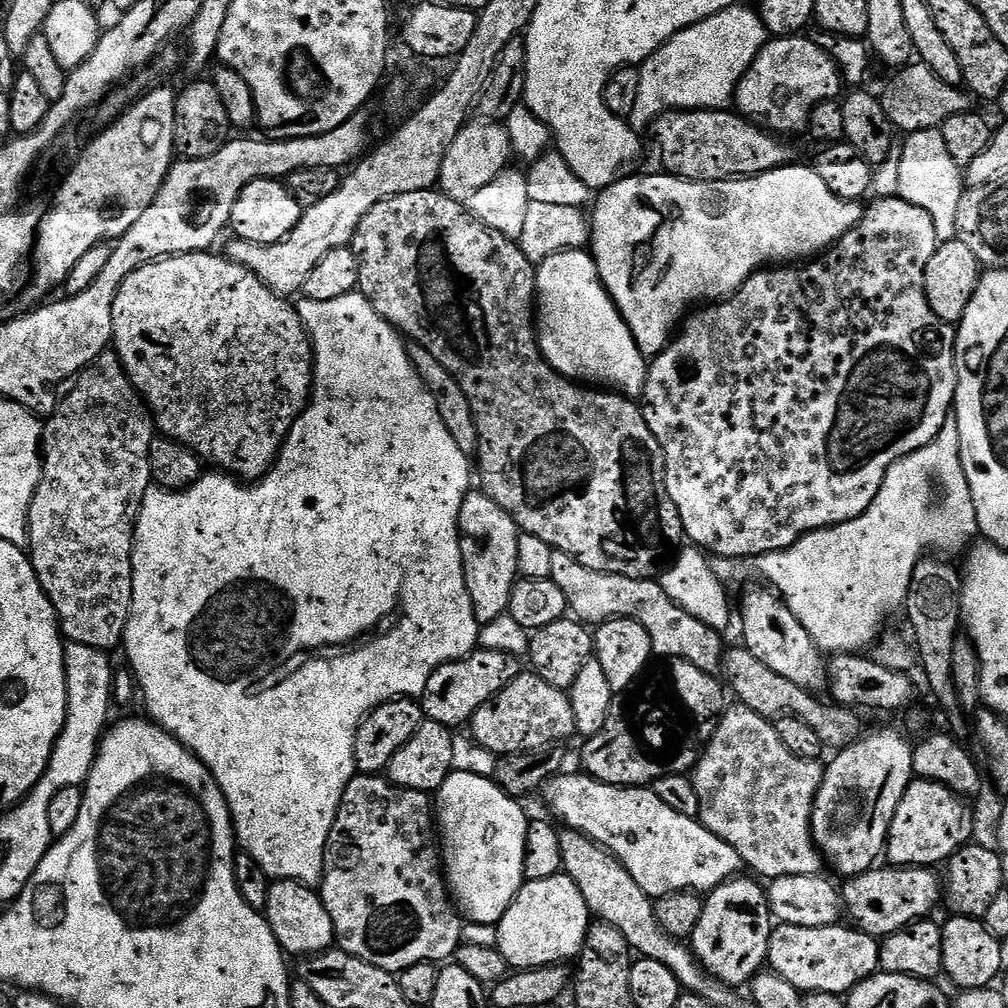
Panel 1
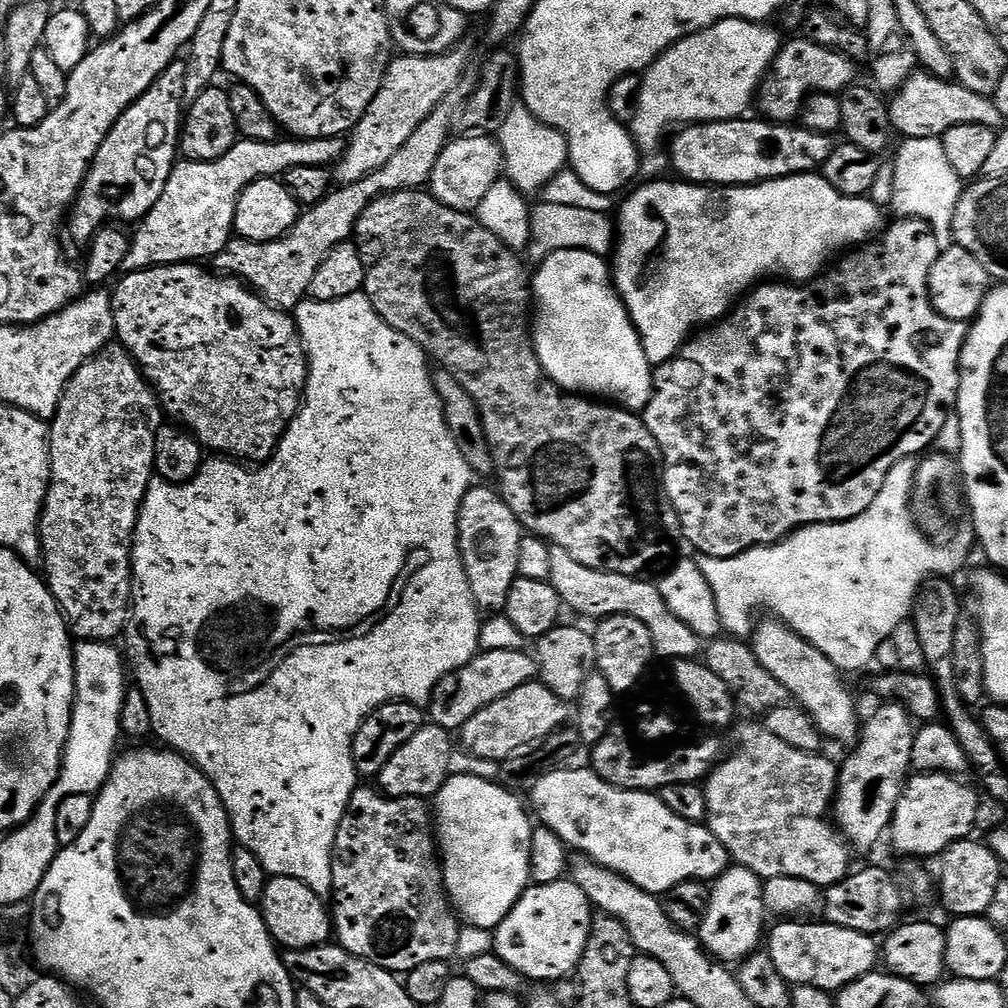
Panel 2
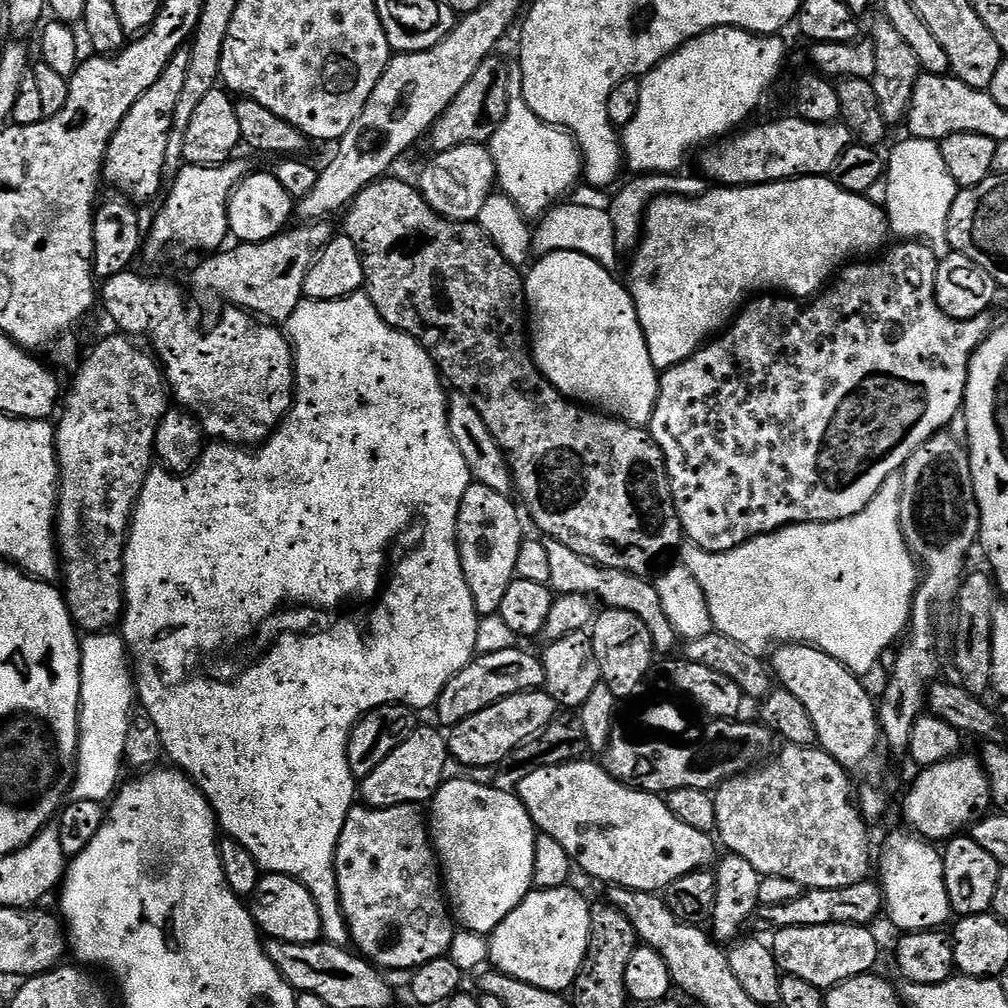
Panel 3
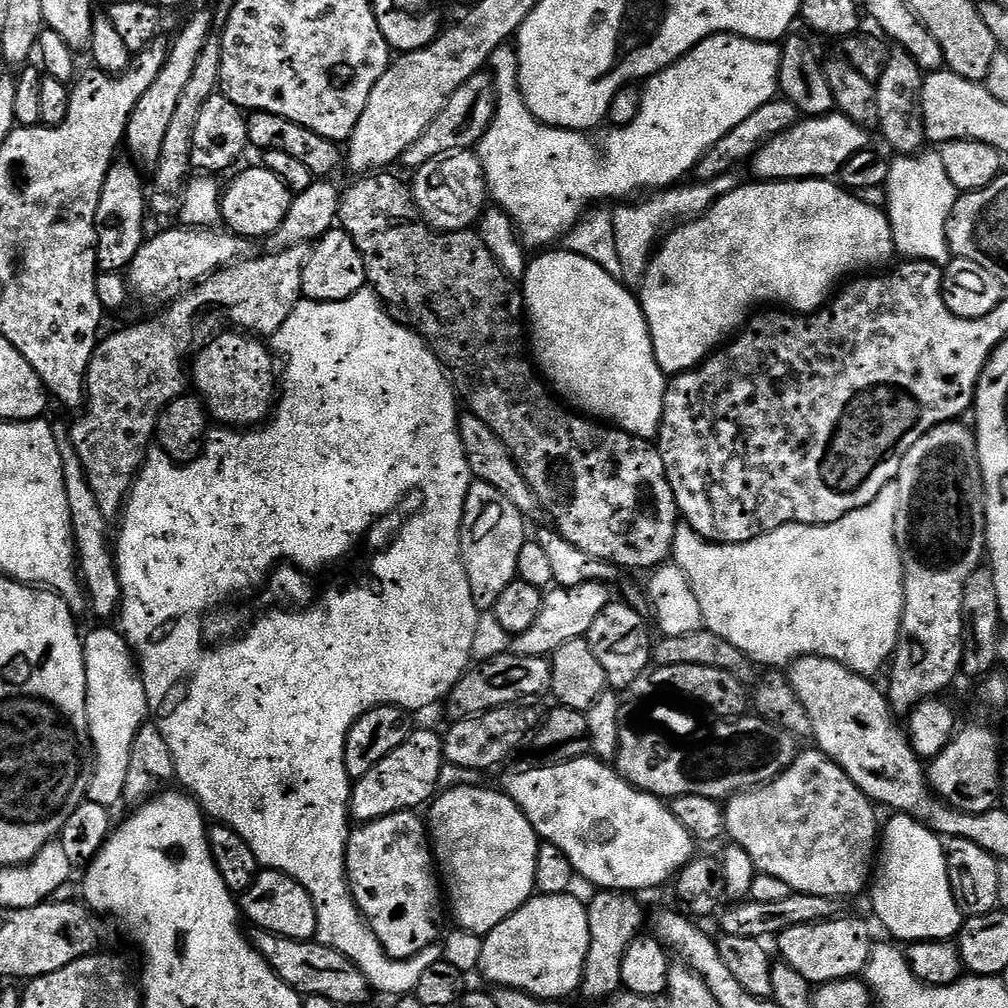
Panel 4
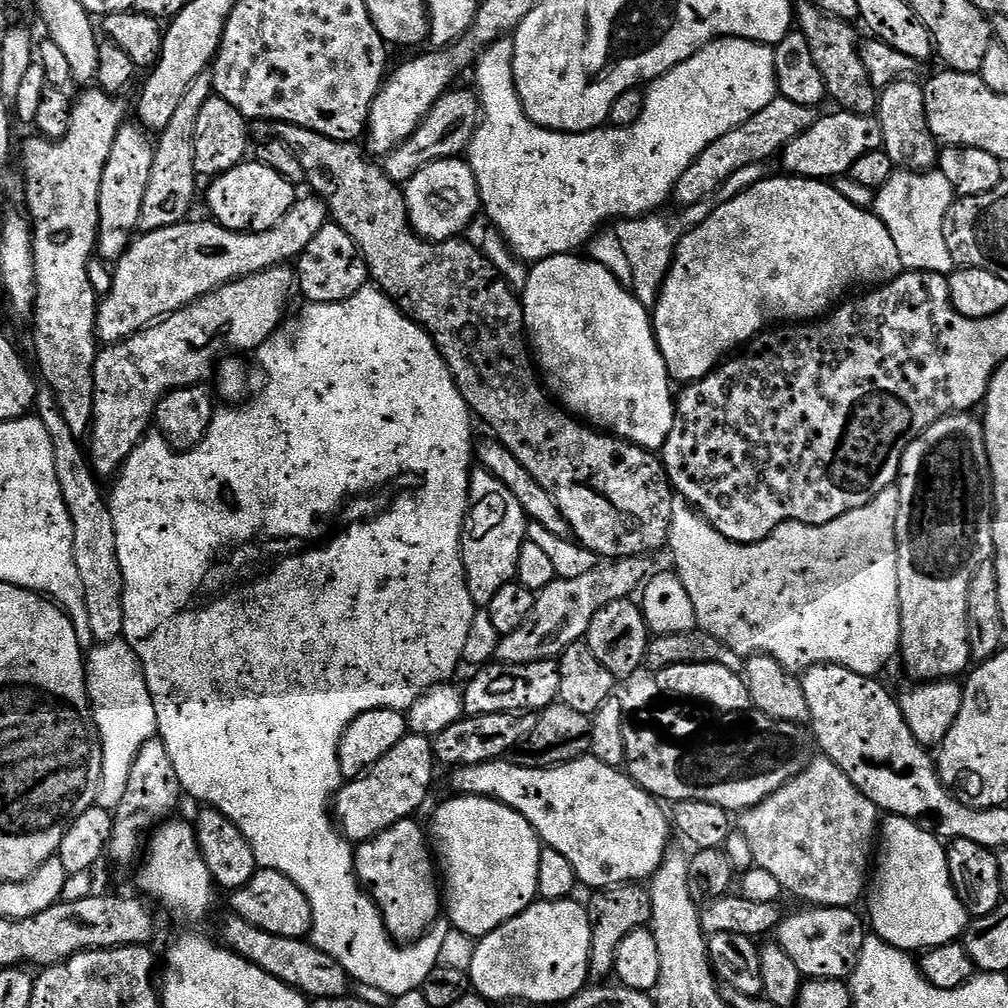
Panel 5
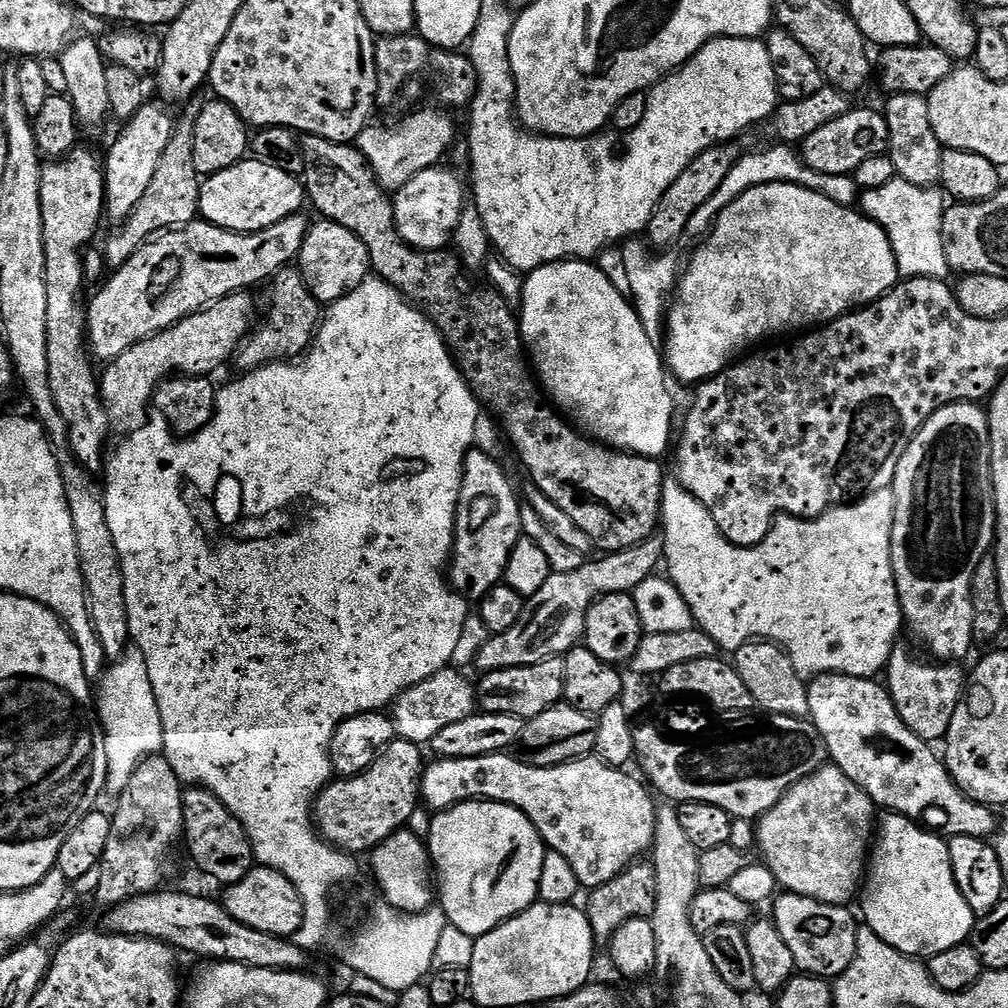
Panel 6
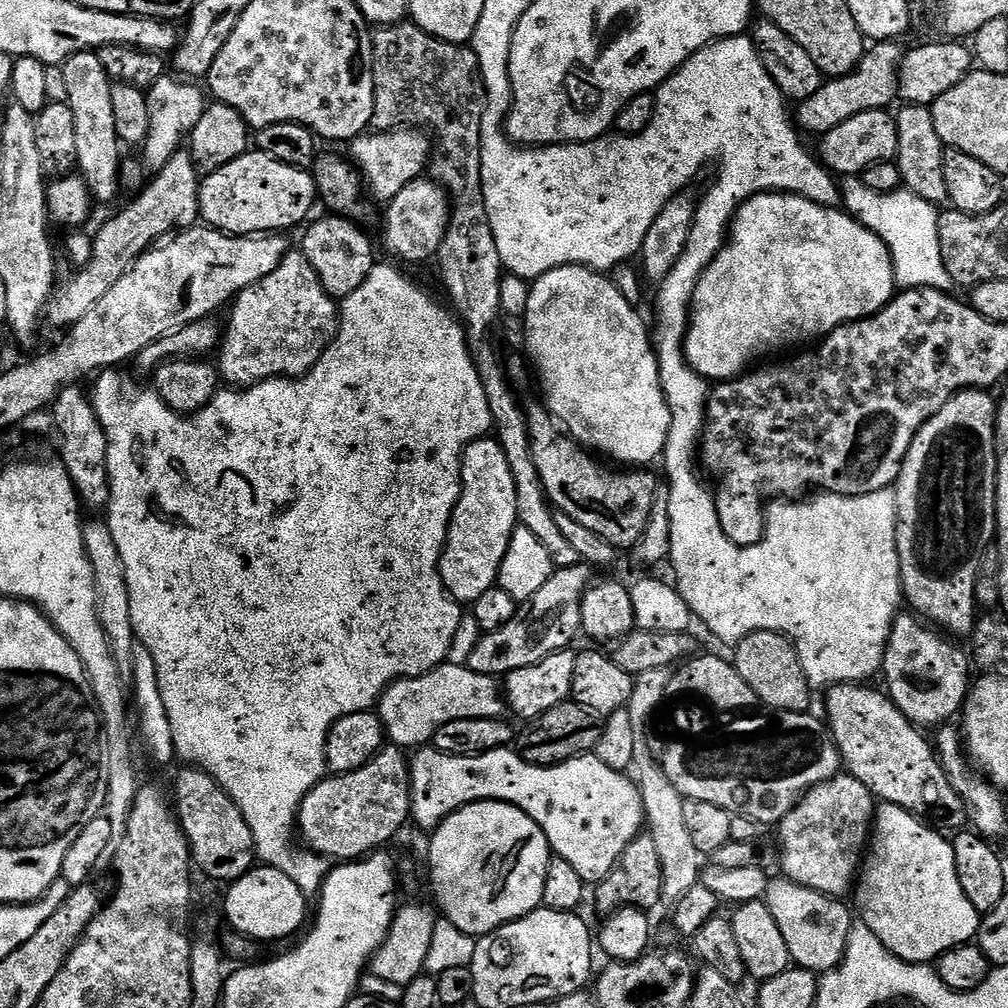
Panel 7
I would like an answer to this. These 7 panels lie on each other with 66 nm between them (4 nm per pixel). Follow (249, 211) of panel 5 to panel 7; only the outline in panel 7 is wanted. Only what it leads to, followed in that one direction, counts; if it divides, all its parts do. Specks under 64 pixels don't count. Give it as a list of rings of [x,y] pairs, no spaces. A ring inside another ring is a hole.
[[[259,150],[245,152],[234,162],[222,166],[222,170],[212,172],[200,181],[200,215],[203,223],[238,236],[280,234],[288,230],[284,228],[300,223],[303,225],[313,215],[312,203],[317,203],[317,200],[316,181],[312,179],[311,171],[278,162]]]

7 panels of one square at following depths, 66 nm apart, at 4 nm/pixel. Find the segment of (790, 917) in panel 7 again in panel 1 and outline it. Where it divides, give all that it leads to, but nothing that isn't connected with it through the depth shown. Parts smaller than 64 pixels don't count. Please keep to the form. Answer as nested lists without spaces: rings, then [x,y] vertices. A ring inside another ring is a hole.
[[[777,923],[772,929],[767,967],[802,993],[825,992],[844,996],[868,977],[876,975],[880,967],[880,940],[840,924],[811,928]]]

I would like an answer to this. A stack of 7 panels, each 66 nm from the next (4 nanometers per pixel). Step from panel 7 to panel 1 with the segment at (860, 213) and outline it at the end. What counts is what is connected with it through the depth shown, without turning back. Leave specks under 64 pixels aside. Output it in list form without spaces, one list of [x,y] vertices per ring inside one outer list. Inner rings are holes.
[[[939,128],[907,133],[905,140],[908,141],[905,142],[904,149],[903,144],[899,149],[900,165],[894,168],[900,183],[900,199],[914,206],[922,206],[922,210],[926,210],[926,214],[934,218],[937,241],[957,239],[958,202],[966,191],[961,165],[956,164],[954,158],[950,158],[950,150],[946,150],[946,142]]]

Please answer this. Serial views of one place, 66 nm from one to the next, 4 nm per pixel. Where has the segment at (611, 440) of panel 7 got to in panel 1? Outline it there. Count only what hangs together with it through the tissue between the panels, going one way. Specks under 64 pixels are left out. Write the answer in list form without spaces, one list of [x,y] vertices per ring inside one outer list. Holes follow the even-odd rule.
[[[591,251],[559,252],[539,264],[534,323],[542,354],[556,372],[573,382],[591,382],[629,398],[643,393],[649,361],[638,350],[616,303],[604,289]]]

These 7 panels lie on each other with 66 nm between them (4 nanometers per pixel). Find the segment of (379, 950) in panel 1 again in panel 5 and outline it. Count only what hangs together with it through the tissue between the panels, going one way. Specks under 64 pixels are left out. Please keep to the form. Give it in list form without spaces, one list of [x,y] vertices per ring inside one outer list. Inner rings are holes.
[[[412,818],[398,822],[369,840],[359,841],[354,848],[356,879],[359,880],[361,888],[372,897],[373,902],[378,906],[386,930],[397,942],[411,942],[420,939],[442,916],[442,888],[438,883],[438,868],[434,863],[434,852],[430,847],[430,840],[425,829],[423,832],[415,824],[416,822]]]

